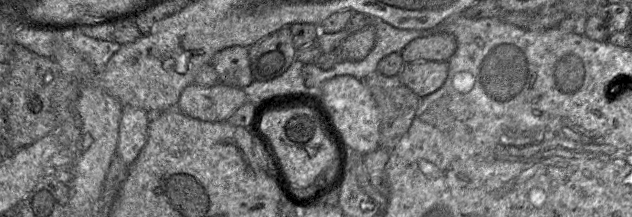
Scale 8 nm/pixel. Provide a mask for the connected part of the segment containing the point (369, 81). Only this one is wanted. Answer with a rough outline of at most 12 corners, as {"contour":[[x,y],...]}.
{"contour":[[398,75],[364,79],[381,114],[379,147],[394,148],[420,99]]}

